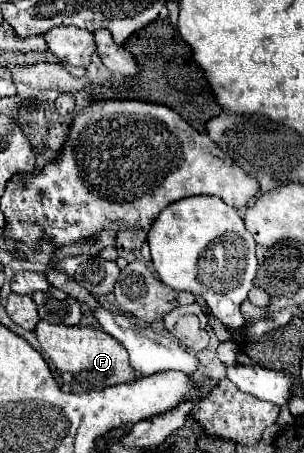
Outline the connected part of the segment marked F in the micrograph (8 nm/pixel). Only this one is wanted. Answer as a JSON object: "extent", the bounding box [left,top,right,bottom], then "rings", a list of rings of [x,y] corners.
{"extent":[35,321,133,393],"rings":[[[39,321],[35,327],[37,339],[41,349],[49,355],[53,361],[57,373],[61,377],[77,377],[81,375],[81,393],[89,393],[93,389],[103,389],[117,383],[127,383],[133,377],[133,369],[129,369],[129,359],[123,349],[123,345],[117,343],[115,337],[109,337],[109,333],[91,329],[91,327],[65,327],[65,325],[53,325],[47,321]]]}

